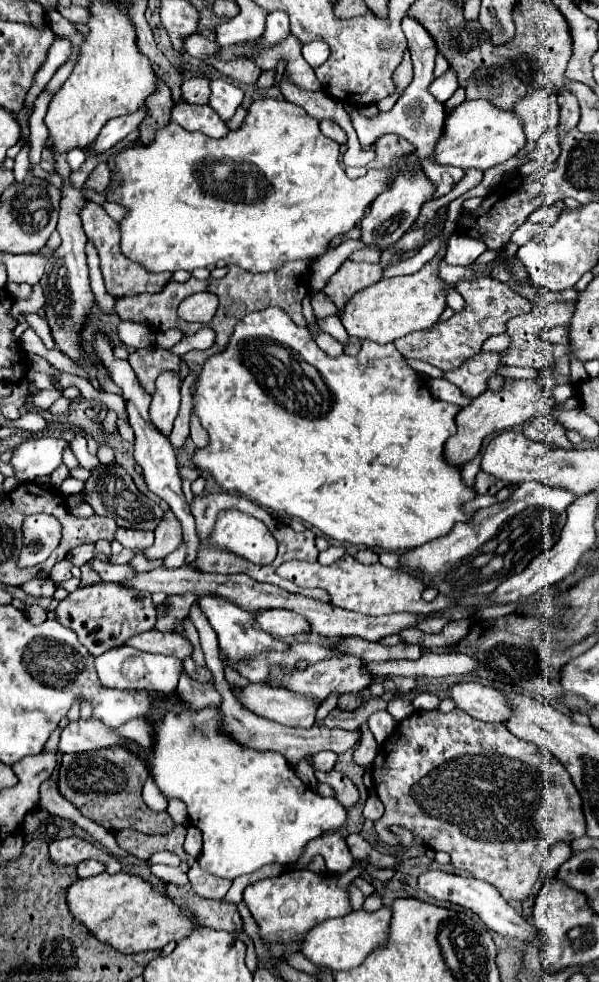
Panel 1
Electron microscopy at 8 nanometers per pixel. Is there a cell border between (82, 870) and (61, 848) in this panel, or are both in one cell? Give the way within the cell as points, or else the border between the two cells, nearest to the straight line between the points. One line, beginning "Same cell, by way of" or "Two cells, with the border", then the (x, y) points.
Two cells, with the border (76, 866), (79, 863), (82, 863), (83, 861), (97, 860), (105, 866), (105, 872)

